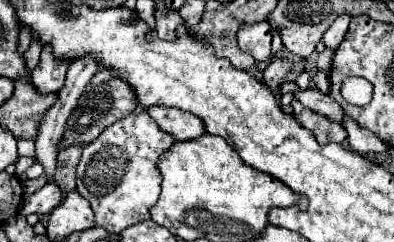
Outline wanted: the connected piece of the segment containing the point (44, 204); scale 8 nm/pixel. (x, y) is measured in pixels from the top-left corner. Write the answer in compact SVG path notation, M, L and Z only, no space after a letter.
M47 183L43 185L39 191L35 191L33 195L25 197L21 203L21 213L29 215L29 213L39 213L39 215L47 215L51 213L51 209L55 209L63 199L61 189L57 189L57 185Z

